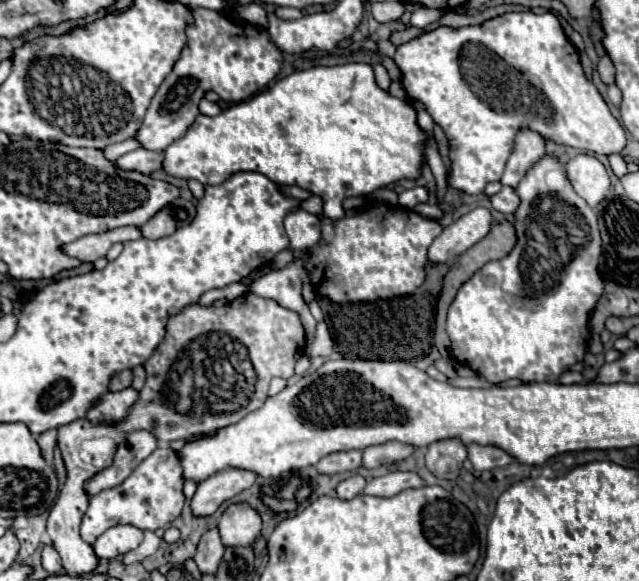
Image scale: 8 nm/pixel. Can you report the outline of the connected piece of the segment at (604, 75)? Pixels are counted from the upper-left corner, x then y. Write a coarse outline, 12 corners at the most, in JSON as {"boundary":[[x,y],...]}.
{"boundary":[[609,56],[597,64],[599,78],[609,86],[615,82],[615,68]]}

